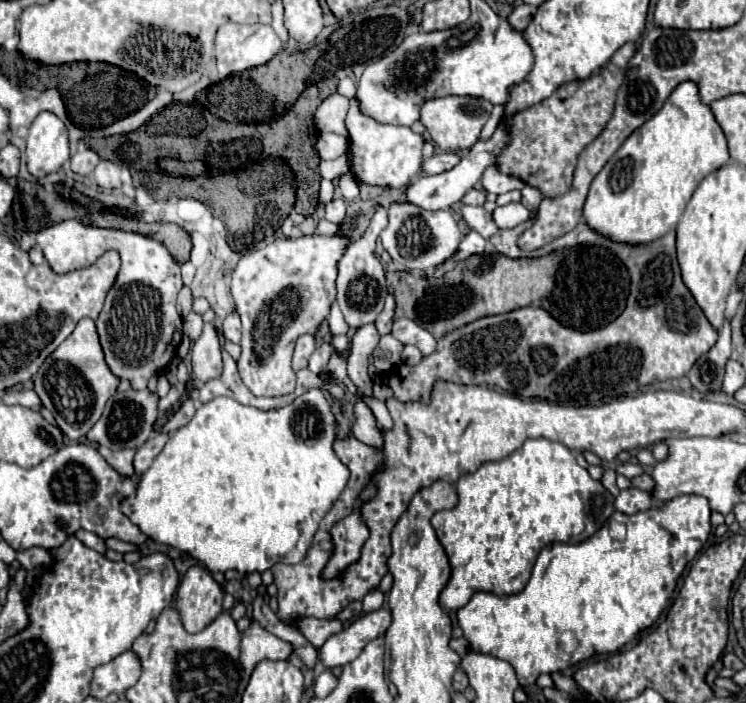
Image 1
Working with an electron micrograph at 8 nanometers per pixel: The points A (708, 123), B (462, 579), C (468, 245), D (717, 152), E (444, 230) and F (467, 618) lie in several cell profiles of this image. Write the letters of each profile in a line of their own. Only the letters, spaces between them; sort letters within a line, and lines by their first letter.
A D
B
C
E
F

